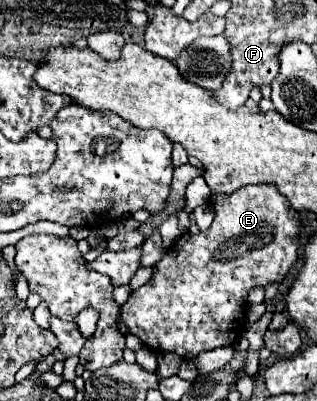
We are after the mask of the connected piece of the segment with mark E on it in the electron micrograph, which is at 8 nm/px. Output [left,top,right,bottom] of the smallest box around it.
[121,185,299,359]

